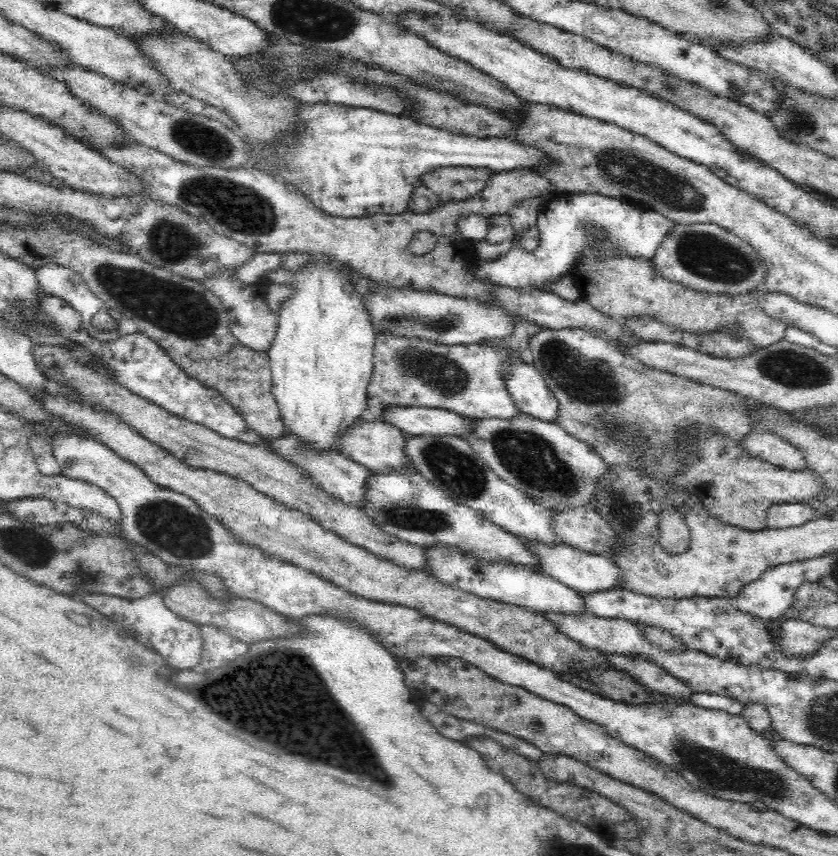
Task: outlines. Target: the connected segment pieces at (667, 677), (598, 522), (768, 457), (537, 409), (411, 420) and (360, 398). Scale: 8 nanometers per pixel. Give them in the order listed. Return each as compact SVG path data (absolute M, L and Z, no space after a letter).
M617 652L604 653L604 659L608 660L614 668L630 672L635 681L643 684L649 690L660 694L669 694L676 698L684 698L688 702L695 692L687 684L677 680L660 666L641 655L617 654Z
M590 504L552 511L552 531L556 532L557 542L606 556L608 550L618 544L616 532Z
M753 430L739 446L748 452L749 456L760 458L774 467L791 472L807 470L804 454L801 453L800 448L766 430Z
M534 363L504 364L504 387L519 412L552 423L558 416L558 401Z
M388 406L380 419L410 437L447 435L462 438L473 430L468 419L443 408Z
M318 255L317 260L303 264L295 271L276 268L276 270L270 270L264 274L268 284L274 283L286 285L288 289L292 289L292 296L288 296L288 299L285 299L282 306L280 306L280 311L278 312L277 332L272 346L267 352L271 368L273 396L276 399L277 408L279 408L281 418L283 418L286 434L298 437L308 449L316 449L316 451L338 450L338 448L340 448L340 441L339 438L337 438L337 435L342 433L343 430L347 430L347 427L354 425L354 420L359 418L360 414L362 414L362 410L367 407L366 392L368 380L370 380L370 376L372 376L373 372L372 348L374 346L376 333L373 331L371 314L369 314L369 312L363 308L363 304L361 304L361 294L353 290L356 285L351 283L352 280L350 279L350 276L352 276L352 273L352 268L347 264L337 262L337 260L333 260L330 256Z

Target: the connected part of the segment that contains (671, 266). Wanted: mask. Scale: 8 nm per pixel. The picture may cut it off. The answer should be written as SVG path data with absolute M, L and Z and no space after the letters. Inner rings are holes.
M676 224L657 246L652 257L657 274L685 286L708 292L736 295L762 286L766 269L753 248L724 227L716 224Z

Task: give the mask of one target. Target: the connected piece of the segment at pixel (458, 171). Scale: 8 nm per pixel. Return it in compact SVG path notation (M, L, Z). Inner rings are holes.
M458 167L453 169L431 169L414 187L426 186L434 192L436 198L443 202L450 200L465 200L476 196L486 186L492 171L488 168Z

